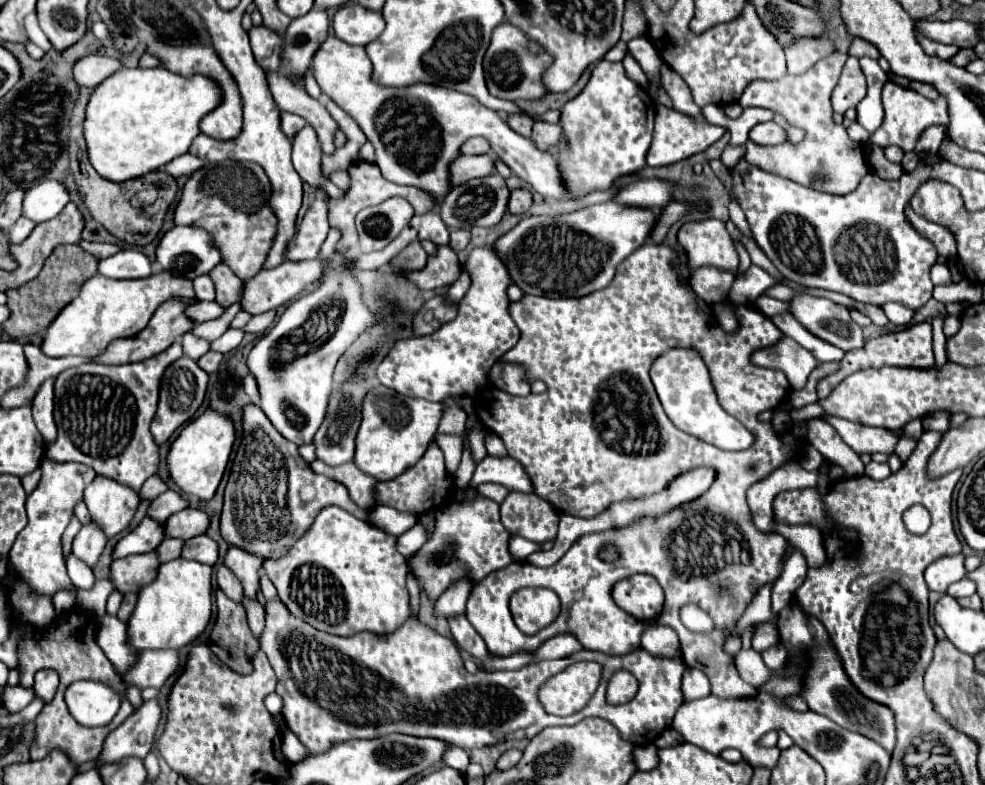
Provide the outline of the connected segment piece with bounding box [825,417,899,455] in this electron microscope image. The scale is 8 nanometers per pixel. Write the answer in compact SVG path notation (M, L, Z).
M825 417L825 421L829 421L837 429L837 433L843 437L843 441L857 455L863 455L863 453L867 453L867 455L873 455L873 453L891 455L893 449L895 449L895 443L899 441L887 429L867 427L867 425L845 421L845 419L839 419L839 417Z

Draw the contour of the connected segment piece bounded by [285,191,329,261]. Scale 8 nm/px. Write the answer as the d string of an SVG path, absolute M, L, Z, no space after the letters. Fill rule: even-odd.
M321 191L315 193L315 199L305 213L301 225L297 227L295 237L289 241L285 249L287 261L303 261L303 259L317 259L319 249L329 233L327 223L327 199Z

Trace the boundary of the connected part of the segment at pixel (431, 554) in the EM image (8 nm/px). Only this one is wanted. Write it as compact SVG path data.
M475 495L465 503L445 503L437 507L435 513L437 525L431 539L409 561L421 589L431 601L437 601L439 595L461 577L475 577L475 583L479 583L489 573L507 567L513 561L509 553L509 531L499 517L499 503Z

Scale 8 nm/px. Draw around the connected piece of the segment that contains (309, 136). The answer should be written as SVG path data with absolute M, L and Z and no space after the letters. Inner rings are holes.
M305 125L303 131L299 131L299 135L293 139L293 165L299 177L313 189L323 189L333 199L343 195L343 191L333 185L321 171L321 147L311 125Z

